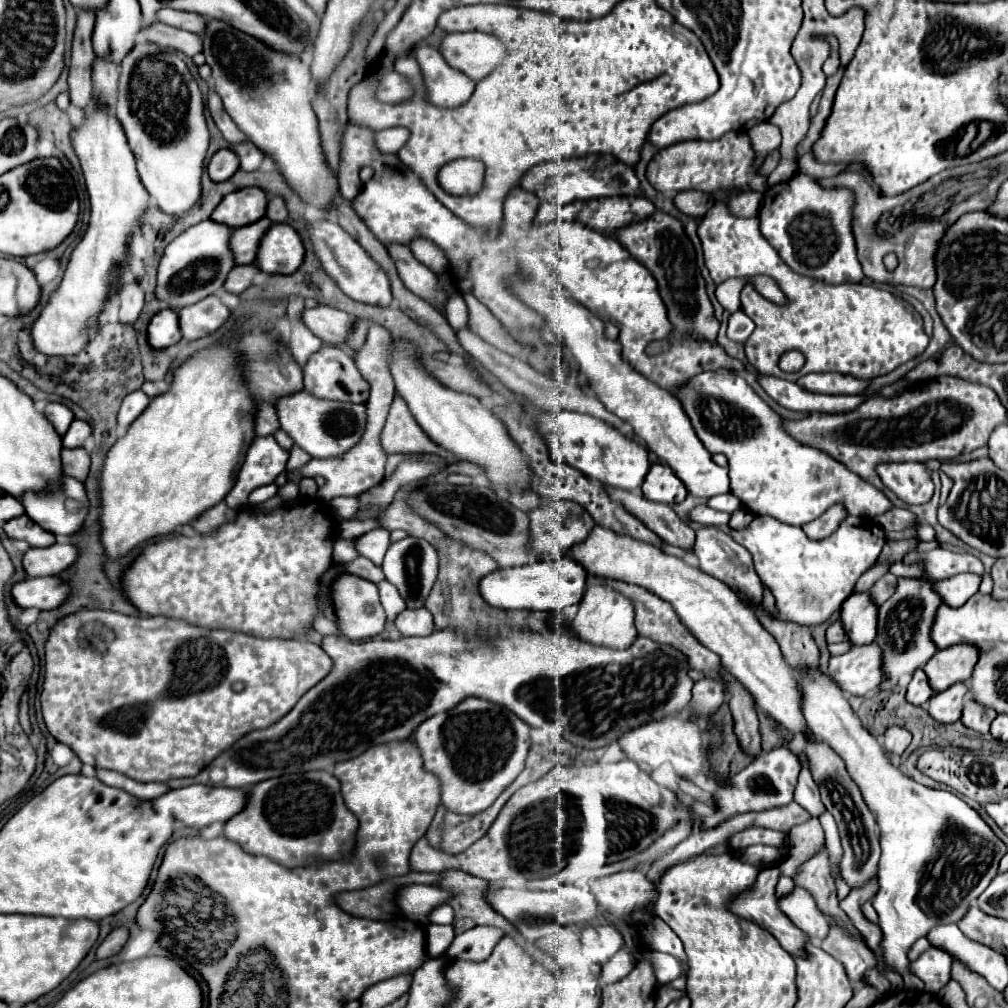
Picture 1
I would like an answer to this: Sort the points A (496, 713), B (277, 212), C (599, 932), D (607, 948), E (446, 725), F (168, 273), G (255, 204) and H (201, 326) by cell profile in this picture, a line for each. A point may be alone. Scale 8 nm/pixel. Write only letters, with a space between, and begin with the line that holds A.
A E
B
C D
F
G
H

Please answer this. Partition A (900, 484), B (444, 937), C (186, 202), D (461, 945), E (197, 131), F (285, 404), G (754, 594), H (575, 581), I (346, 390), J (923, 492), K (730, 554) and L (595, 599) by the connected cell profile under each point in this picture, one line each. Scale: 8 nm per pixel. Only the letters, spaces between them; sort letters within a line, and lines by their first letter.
A J
B
C E
D
F
G K
H
I
L

